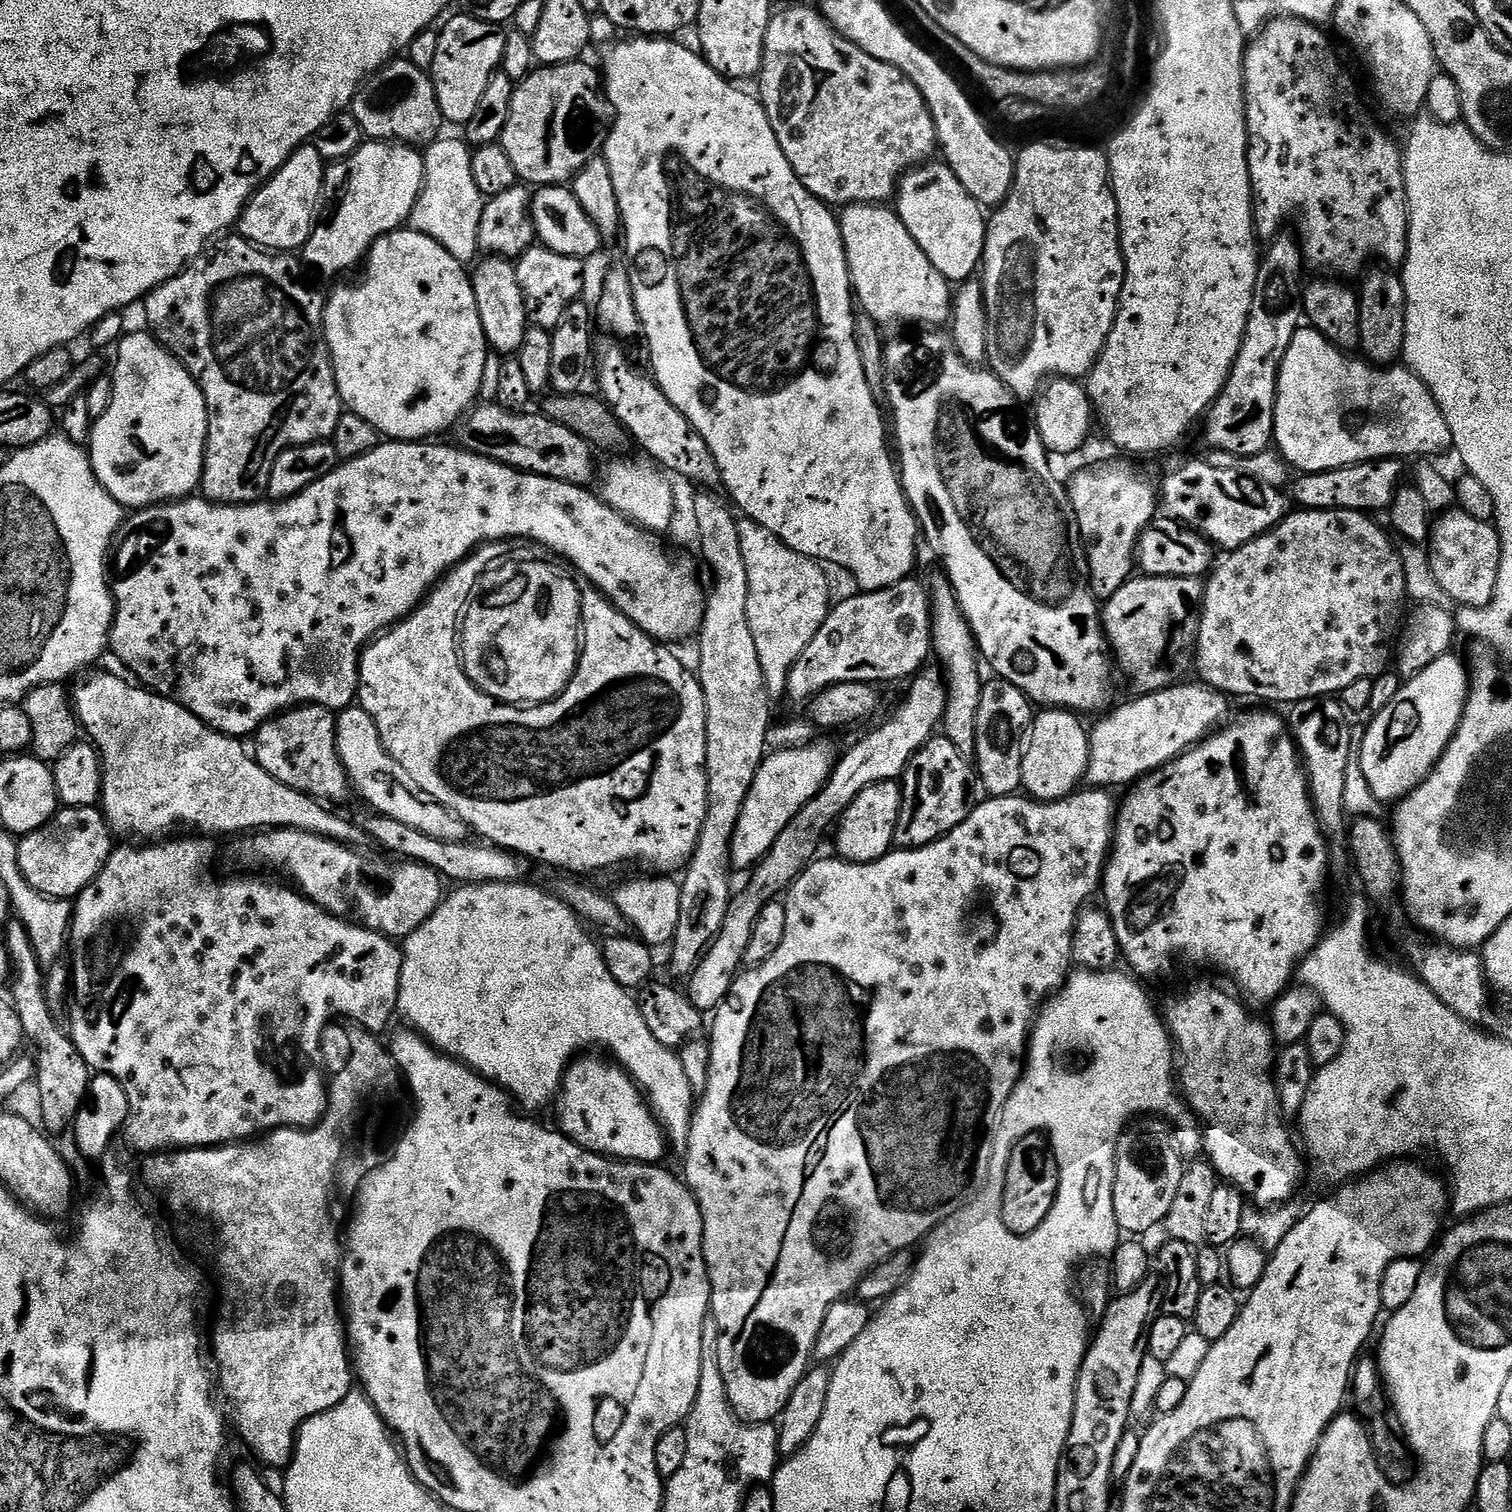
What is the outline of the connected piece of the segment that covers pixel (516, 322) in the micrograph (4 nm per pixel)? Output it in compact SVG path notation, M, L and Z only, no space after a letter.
M495 254L485 255L483 259L470 272L474 302L478 302L478 314L482 318L482 330L493 353L501 352L501 357L512 358L519 353L530 327L526 302L522 298L522 286L518 286L516 265L511 259Z

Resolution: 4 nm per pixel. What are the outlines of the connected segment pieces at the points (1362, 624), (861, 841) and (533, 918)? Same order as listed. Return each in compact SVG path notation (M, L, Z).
M1292 510L1271 532L1263 532L1246 546L1231 549L1225 555L1228 557L1222 562L1220 560L1211 569L1206 580L1204 607L1200 614L1200 633L1196 643L1195 675L1200 675L1197 677L1209 688L1217 688L1229 698L1253 696L1256 700L1269 700L1272 704L1291 706L1300 700L1315 700L1342 694L1346 686L1350 686L1350 682L1372 680L1389 671L1394 660L1394 645L1406 616L1404 600L1407 601L1409 595L1397 545L1392 545L1393 537L1387 531L1384 533L1372 520L1375 519L1371 515L1350 510Z
M895 780L878 782L874 786L866 786L866 790L862 790L862 794L854 798L854 802L850 802L835 829L835 855L839 859L849 860L851 864L869 864L893 851L896 844L896 827L902 810L900 789L901 785Z
M521 882L512 887L502 884L466 884L452 891L445 895L438 910L434 910L434 914L430 918L426 918L426 922L422 922L422 926L418 926L418 930L403 937L404 961L402 962L402 978L396 1003L399 1015L401 1017L408 1016L408 1020L412 1024L420 1024L420 1028L418 1027L419 1035L423 1036L437 1052L451 1056L453 1060L465 1064L473 1072L483 1076L484 1079L491 1080L496 1087L503 1088L519 1107L521 1104L525 1108L521 1109L528 1114L536 1114L539 1108L544 1108L547 1104L549 1107L555 1101L569 1064L573 1063L581 1054L587 1053L584 1052L587 1048L605 1048L609 1052L607 1055L632 1077L636 1087L646 1097L649 1108L666 1133L667 1143L669 1145L677 1144L680 1150L687 1149L694 1115L694 1093L690 1082L686 1079L686 1070L682 1070L679 1055L673 1049L662 1046L662 1042L658 1042L658 1038L654 1038L654 1034L650 1034L650 1030L646 1027L646 1018L640 1012L637 997L635 1000L632 997L635 995L629 989L618 986L618 982L614 982L610 970L606 970L601 945L592 941L591 934L593 935L593 933L589 931L584 921L574 914L574 910L570 910L570 906L566 906L559 895L552 893L551 896L550 893L535 888L532 882Z

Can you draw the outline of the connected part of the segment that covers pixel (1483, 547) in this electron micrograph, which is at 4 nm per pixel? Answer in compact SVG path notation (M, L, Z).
M1459 506L1451 512L1442 512L1435 517L1432 535L1426 541L1428 562L1434 578L1438 578L1438 586L1450 594L1452 604L1466 608L1486 606L1496 596L1498 582L1498 566L1500 565L1500 536L1496 532L1495 523L1478 518L1470 518Z

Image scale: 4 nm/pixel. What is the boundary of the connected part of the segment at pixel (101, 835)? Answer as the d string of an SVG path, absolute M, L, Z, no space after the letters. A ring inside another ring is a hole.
M61 807L50 823L42 825L19 841L16 853L18 866L34 890L54 900L72 900L92 884L92 879L108 861L113 847L114 837L99 807Z

